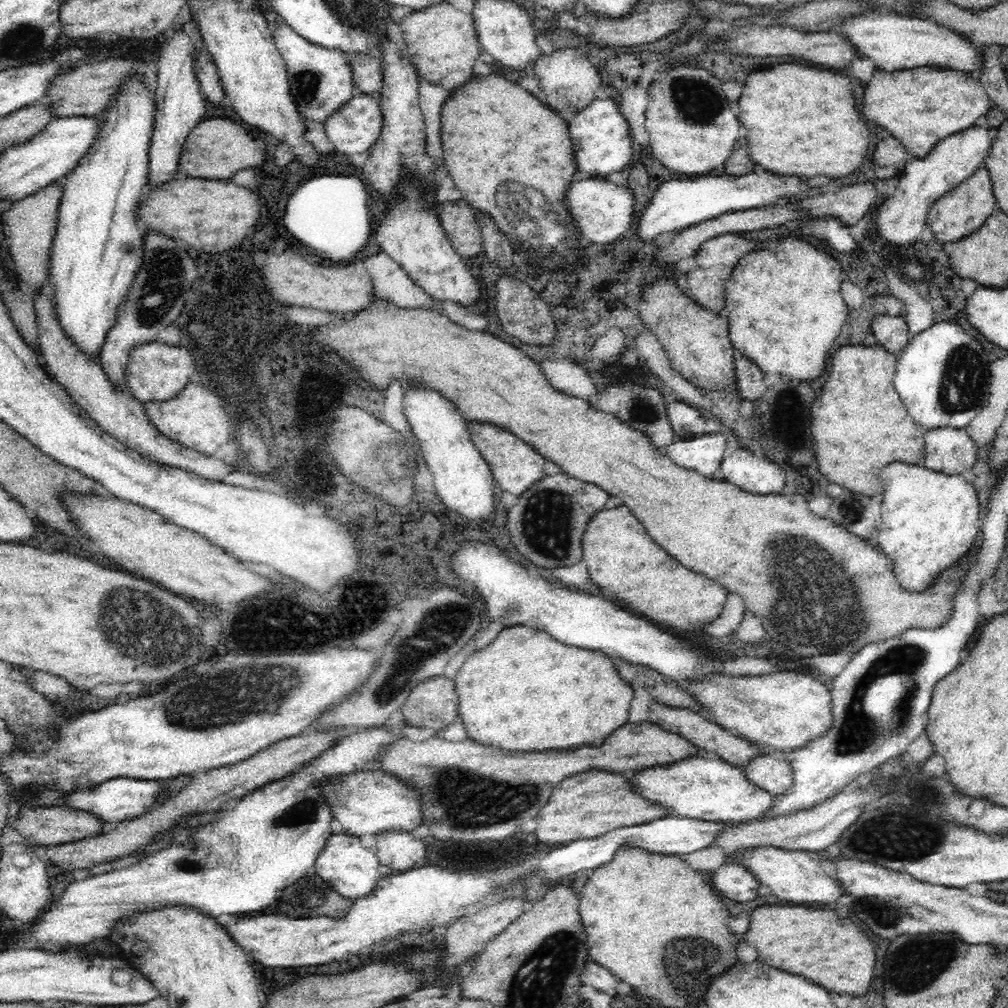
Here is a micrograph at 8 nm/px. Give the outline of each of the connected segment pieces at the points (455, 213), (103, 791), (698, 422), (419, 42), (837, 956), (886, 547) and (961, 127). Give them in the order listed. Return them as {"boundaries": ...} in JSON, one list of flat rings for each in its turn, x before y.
{"boundaries":[[[444,201,438,211,440,224,458,255,468,259,483,252,480,225,473,207,456,206,456,202]],[[121,777,115,780,108,780,107,783,96,787,92,791,76,791,66,798,66,807,70,809,90,813,104,823,129,821,139,819,146,815,146,810,154,804,156,796,160,794,162,784,154,780,132,779,131,777]],[[685,402,668,404,668,420,675,432,675,440,688,440,697,434,718,433,721,422,718,418,697,410]],[[448,1,428,6,404,17,399,26,404,44,412,58,413,70,421,79,432,84,456,89,473,76,474,62,480,56,481,46,473,26,472,13,456,9]],[[758,906,750,914,746,940,758,950,758,960,778,970,816,980,816,984,824,984,832,994,862,996,872,986,876,966,874,942,850,918,840,918,830,908]],[[900,462,888,464,888,468,880,472,880,480,884,482,884,496,878,494,878,496,869,497,848,492,831,502,827,518,861,539,868,541,876,536,878,549,884,550,894,560,894,572,902,588,914,590,914,592,926,590,930,582,936,576,940,576,940,572,948,570,950,564,962,558,962,554,966,554,968,550,971,551,972,545,978,538,976,520,978,520,980,502,974,485,966,482,961,475,947,475,926,467,920,468,912,464,900,464]],[[936,66,886,72,876,69,866,86,862,114,866,120,882,126,892,136,878,142,873,154,873,170,877,179,898,176,911,157,924,158,947,136,966,131,992,107,984,85,972,73]]]}

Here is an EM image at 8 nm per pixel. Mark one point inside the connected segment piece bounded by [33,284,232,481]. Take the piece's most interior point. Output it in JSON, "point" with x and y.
{"point":[121,415]}

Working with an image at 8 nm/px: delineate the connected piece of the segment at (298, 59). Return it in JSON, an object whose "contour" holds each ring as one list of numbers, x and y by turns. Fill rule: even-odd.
{"contour":[[286,23,273,31,273,39,278,52,285,60,292,95,299,105,299,111,307,117,308,122,323,123,334,109,357,94,345,52,312,44]]}

